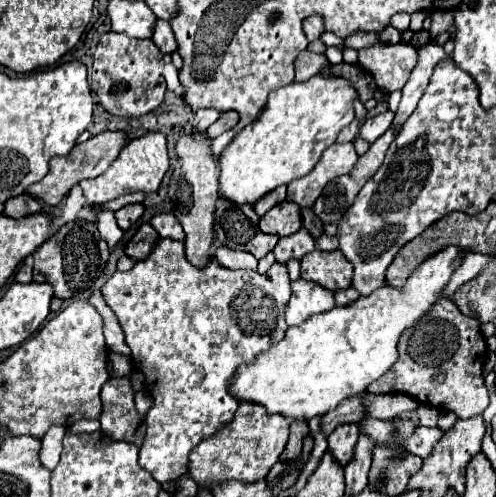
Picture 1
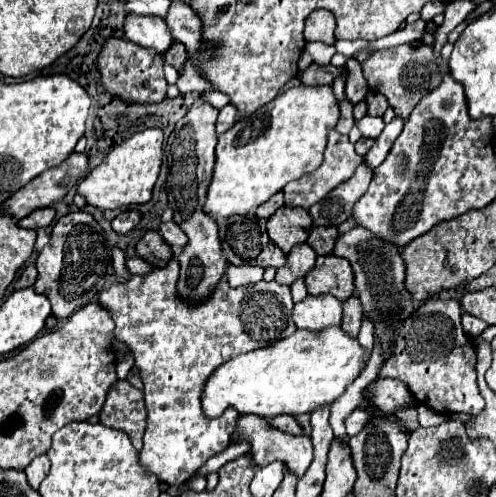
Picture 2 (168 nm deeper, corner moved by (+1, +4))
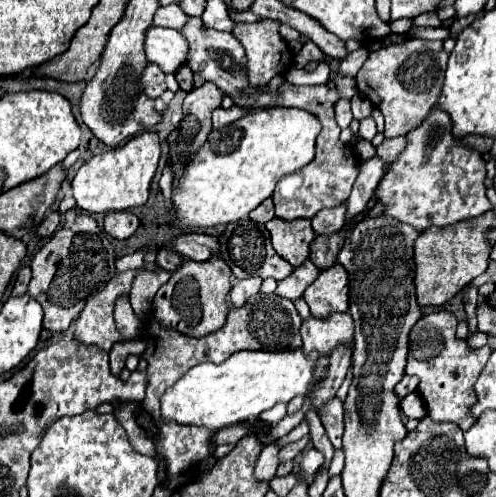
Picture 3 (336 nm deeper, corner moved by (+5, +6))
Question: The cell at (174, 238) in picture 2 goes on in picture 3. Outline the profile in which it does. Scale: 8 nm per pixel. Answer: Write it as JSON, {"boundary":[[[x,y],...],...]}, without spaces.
{"boundary":[[[185,234],[179,236],[171,248],[181,256],[197,262],[207,262],[213,254],[219,252],[219,242],[215,236],[209,234]]]}

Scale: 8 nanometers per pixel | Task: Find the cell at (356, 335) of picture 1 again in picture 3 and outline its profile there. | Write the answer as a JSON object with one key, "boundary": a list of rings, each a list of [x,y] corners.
{"boundary":[[[243,350],[221,364],[199,364],[163,394],[161,420],[183,426],[203,426],[211,432],[239,422],[253,422],[263,410],[269,410],[277,402],[289,402],[297,394],[307,394],[313,384],[317,358],[317,352],[311,352],[305,358],[303,350]]]}

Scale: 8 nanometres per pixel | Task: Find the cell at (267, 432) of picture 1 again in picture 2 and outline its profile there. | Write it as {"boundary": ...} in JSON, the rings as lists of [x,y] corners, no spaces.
{"boundary":[[[243,414],[237,420],[237,428],[231,434],[231,444],[241,444],[247,442],[251,448],[247,452],[247,456],[251,458],[251,462],[255,466],[267,466],[269,462],[281,460],[287,466],[291,466],[291,470],[301,478],[305,474],[305,470],[309,468],[311,460],[313,460],[313,446],[311,446],[311,438],[307,434],[303,436],[291,436],[291,434],[283,434],[281,430],[275,430],[267,418],[259,418],[255,414]]]}

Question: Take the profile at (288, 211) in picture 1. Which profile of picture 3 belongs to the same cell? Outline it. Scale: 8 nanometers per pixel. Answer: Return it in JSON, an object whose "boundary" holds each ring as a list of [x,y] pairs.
{"boundary":[[[273,218],[265,226],[271,234],[273,248],[289,264],[293,264],[297,268],[309,258],[309,244],[315,238],[315,232],[313,232],[309,220],[299,218],[299,220],[287,222],[287,220]]]}

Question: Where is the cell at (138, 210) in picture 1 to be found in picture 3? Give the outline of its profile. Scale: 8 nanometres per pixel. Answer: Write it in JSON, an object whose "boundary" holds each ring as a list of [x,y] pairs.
{"boundary":[[[109,212],[105,216],[105,232],[117,240],[129,238],[139,226],[139,218],[133,212]]]}

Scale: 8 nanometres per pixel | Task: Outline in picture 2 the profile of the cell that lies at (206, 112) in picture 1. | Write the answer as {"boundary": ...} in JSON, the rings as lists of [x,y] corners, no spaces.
{"boundary":[[[213,90],[213,92],[203,92],[201,96],[199,96],[203,102],[209,102],[213,108],[217,108],[217,110],[221,110],[229,100],[227,100],[227,96],[223,96],[221,92],[217,92],[217,90]]]}

